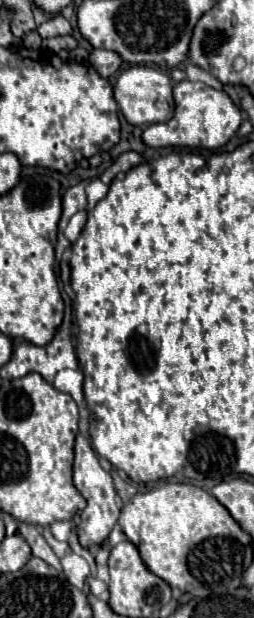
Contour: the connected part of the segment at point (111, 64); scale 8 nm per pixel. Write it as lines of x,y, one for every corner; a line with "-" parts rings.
95,48
89,56
89,62
91,66
103,76
103,78
111,78
119,72
121,68
121,56
113,50
105,50
105,48

